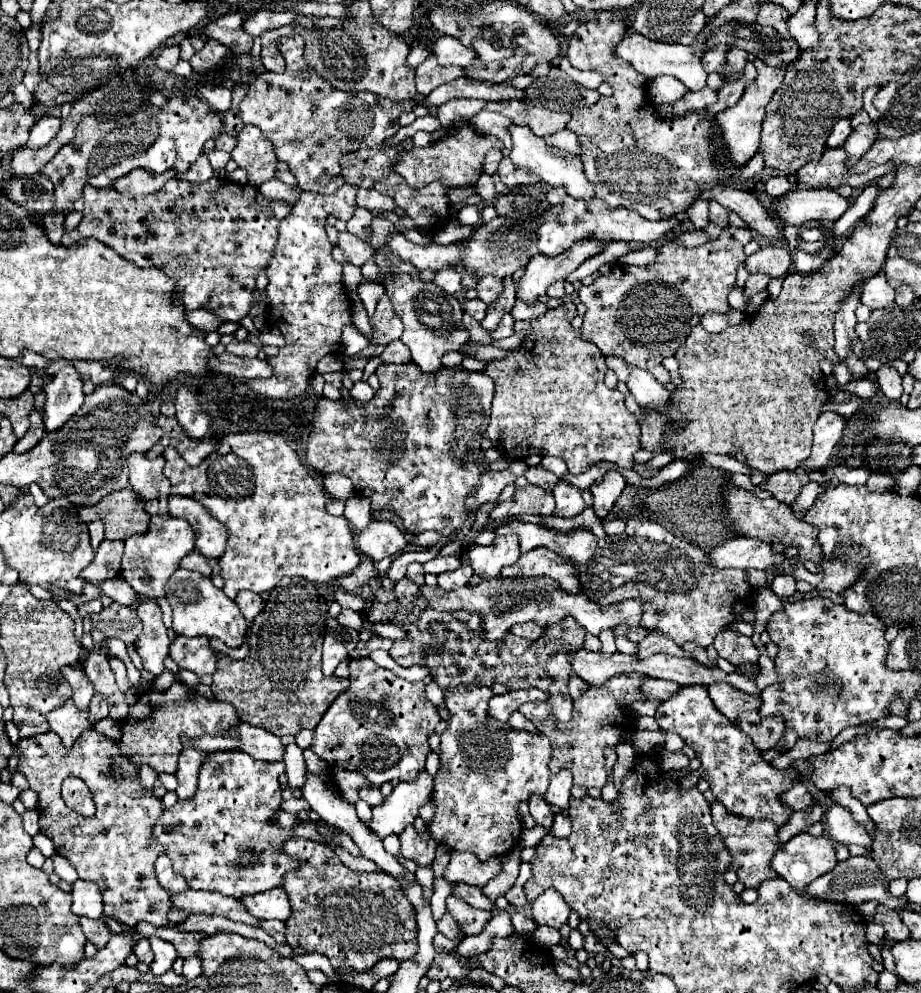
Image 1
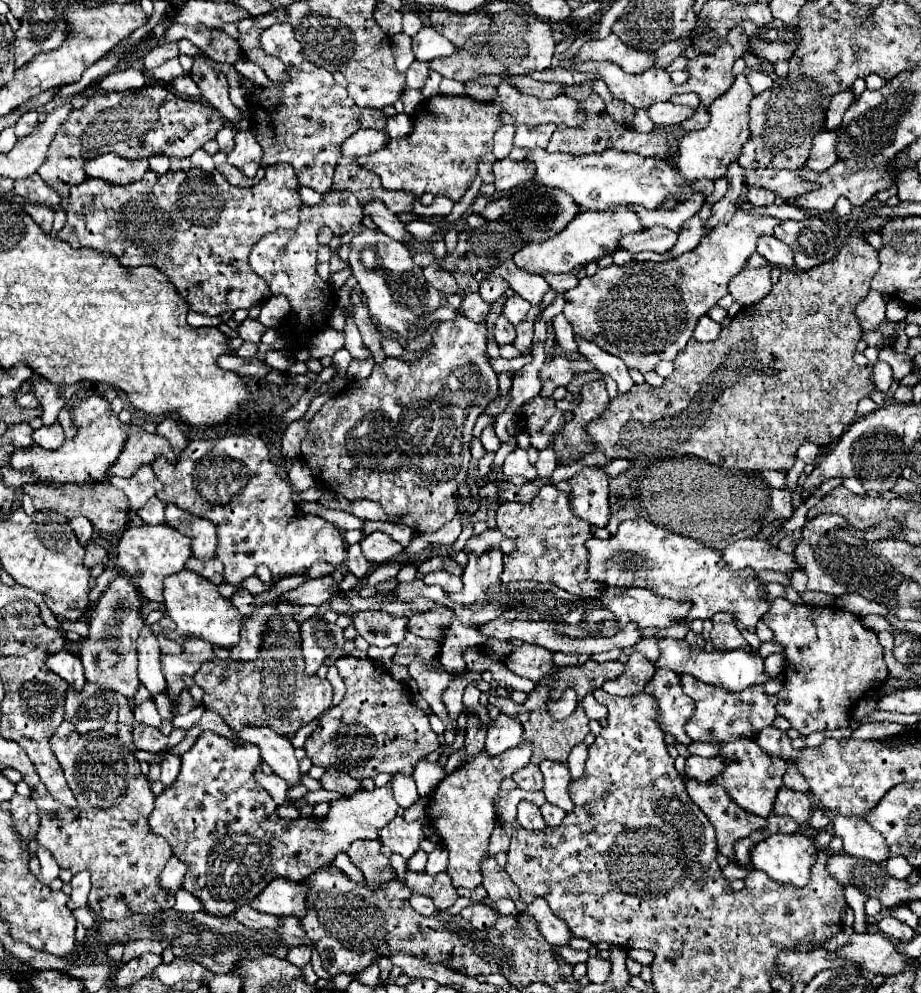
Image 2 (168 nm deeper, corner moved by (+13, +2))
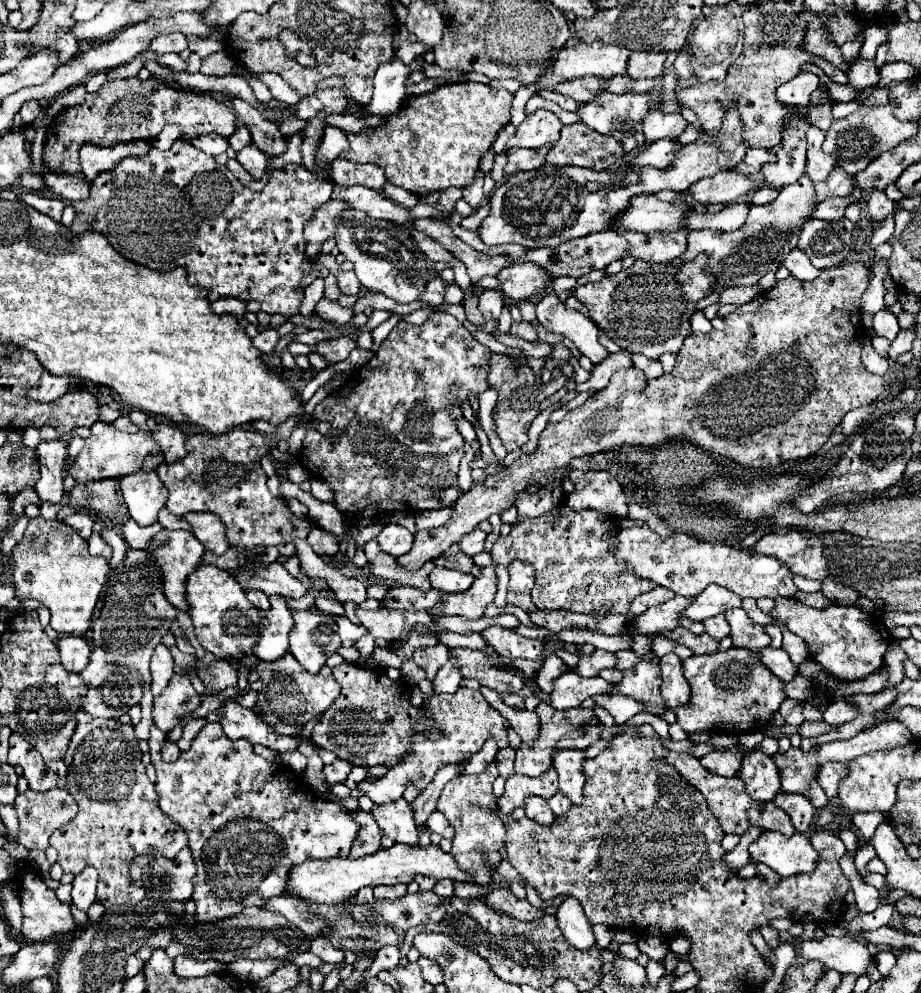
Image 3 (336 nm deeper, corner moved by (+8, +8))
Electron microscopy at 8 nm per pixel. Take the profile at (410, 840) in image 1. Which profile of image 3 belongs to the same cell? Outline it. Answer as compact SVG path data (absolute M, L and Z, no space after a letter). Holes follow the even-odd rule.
M402 799L388 803L388 805L374 805L372 815L374 815L382 835L390 837L396 843L418 845L418 831L416 831L412 807L406 803L406 813L404 813Z

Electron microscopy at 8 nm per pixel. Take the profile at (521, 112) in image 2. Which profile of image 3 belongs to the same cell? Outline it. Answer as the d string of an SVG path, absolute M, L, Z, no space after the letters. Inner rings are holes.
M598 93L594 101L578 105L576 115L584 125L598 133L608 133L618 137L618 141L624 139L626 133L636 131L636 123L642 121L648 113L648 101L650 97L646 93L642 95L612 95L612 93Z

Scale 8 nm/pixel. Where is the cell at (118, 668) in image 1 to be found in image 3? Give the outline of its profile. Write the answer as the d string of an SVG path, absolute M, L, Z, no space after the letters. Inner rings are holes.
M206 723L192 741L192 747L184 751L176 763L162 760L162 743L164 731L152 725L148 745L151 762L156 765L156 793L160 809L188 833L188 847L192 849L192 857L198 867L198 873L192 879L192 899L196 903L198 921L216 921L238 915L248 905L264 905L270 897L286 891L290 869L308 859L328 861L332 857L348 857L360 831L354 813L344 811L334 801L314 797L298 775L294 781L280 765L258 757L250 741L230 741L224 737L220 723Z

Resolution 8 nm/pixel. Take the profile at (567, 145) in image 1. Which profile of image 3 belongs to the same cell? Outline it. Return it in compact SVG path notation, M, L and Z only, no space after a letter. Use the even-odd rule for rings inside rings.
M536 109L534 113L528 113L524 123L518 127L516 137L518 145L522 147L544 147L548 141L556 141L560 137L562 121L546 109Z

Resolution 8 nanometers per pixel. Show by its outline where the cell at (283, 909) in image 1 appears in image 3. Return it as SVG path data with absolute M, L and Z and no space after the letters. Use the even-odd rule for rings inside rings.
M396 843L390 849L380 849L374 855L366 855L362 859L330 859L330 861L304 861L296 865L288 875L288 889L284 895L296 895L304 901L316 905L336 905L356 895L358 889L370 885L396 885L396 883L410 883L416 875L426 875L434 881L438 879L452 879L452 881L472 881L466 873L462 873L450 853L444 853L438 845L428 847L410 847L404 843Z

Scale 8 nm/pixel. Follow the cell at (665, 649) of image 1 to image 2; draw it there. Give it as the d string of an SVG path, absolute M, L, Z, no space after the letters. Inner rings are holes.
M661 639L659 641L659 649L661 649L661 657L657 661L657 667L667 667L679 675L683 673L689 673L693 677L697 677L699 681L703 683L709 683L709 685L715 685L715 687L723 687L723 689L729 689L729 691L743 691L751 685L757 685L757 683L767 683L771 677L765 673L765 667L763 667L763 657L759 653L753 653L753 651L745 651L745 649L735 649L735 651L699 651L697 647L685 643L685 641L679 641L679 639Z

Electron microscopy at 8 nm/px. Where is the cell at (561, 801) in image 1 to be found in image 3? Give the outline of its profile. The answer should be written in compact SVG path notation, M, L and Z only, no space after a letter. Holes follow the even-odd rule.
M562 749L554 755L554 769L558 773L558 787L560 791L574 803L582 803L582 789L584 789L584 775L582 775L582 761L584 753L576 749Z

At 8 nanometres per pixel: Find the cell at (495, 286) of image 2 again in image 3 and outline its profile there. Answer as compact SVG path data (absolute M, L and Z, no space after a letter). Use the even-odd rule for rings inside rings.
M532 263L510 265L498 273L500 289L506 297L522 301L546 289L552 281L552 275Z

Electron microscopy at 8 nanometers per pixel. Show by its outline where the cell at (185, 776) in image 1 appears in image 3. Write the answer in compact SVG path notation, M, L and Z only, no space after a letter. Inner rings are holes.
M166 741L166 743L162 745L162 759L164 759L166 763L174 763L178 757L180 757L180 749L178 749L178 745Z

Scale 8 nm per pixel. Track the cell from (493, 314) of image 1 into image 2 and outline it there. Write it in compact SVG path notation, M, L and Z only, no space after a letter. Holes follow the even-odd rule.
M458 315L456 320L443 321L439 323L439 327L433 331L433 337L429 341L429 349L425 351L425 355L417 361L403 361L403 359L393 359L393 357L385 357L383 363L375 365L371 375L367 379L353 379L343 391L339 391L335 397L331 397L309 421L307 421L307 437L301 443L301 459L309 465L309 469L313 471L313 477L321 483L325 483L329 487L329 491L339 493L341 497L355 501L355 499L369 499L369 501L377 501L381 503L381 507L385 509L385 513L389 515L389 521L395 523L395 517L401 517L401 523L411 527L415 533L433 533L437 529L441 529L445 523L449 523L455 517L455 497L457 497L457 489L459 485L465 481L467 475L467 467L471 461L471 453L469 453L469 443L473 439L471 431L479 419L479 415L483 413L483 409L495 399L497 395L497 373L493 371L493 367L489 365L489 359L485 355L487 351L487 325L485 323L474 323L462 315Z

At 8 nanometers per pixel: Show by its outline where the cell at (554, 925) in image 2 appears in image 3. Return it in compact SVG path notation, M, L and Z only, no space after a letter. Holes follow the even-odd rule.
M574 897L564 899L556 907L556 921L566 941L576 949L590 949L594 945L592 925L586 921L580 903Z

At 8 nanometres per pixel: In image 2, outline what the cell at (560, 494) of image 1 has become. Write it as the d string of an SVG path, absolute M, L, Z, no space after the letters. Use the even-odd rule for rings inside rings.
M543 485L531 503L505 501L499 505L497 523L501 525L503 535L513 539L515 549L503 557L505 569L501 581L539 581L553 583L567 593L579 597L599 599L605 585L599 581L587 579L587 547L585 541L591 539L591 525L571 513L569 495L555 485Z

